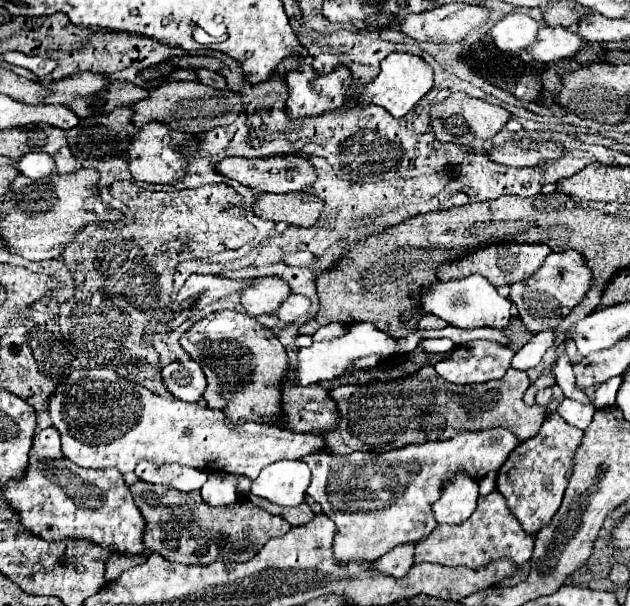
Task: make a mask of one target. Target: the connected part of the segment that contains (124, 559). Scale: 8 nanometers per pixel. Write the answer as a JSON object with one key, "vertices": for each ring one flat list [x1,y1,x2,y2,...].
{"vertices":[[113,553,107,561,105,561,105,579,113,581,117,579,123,571,127,571,129,567,141,565,145,559,141,559,141,555,121,555,121,553]]}

